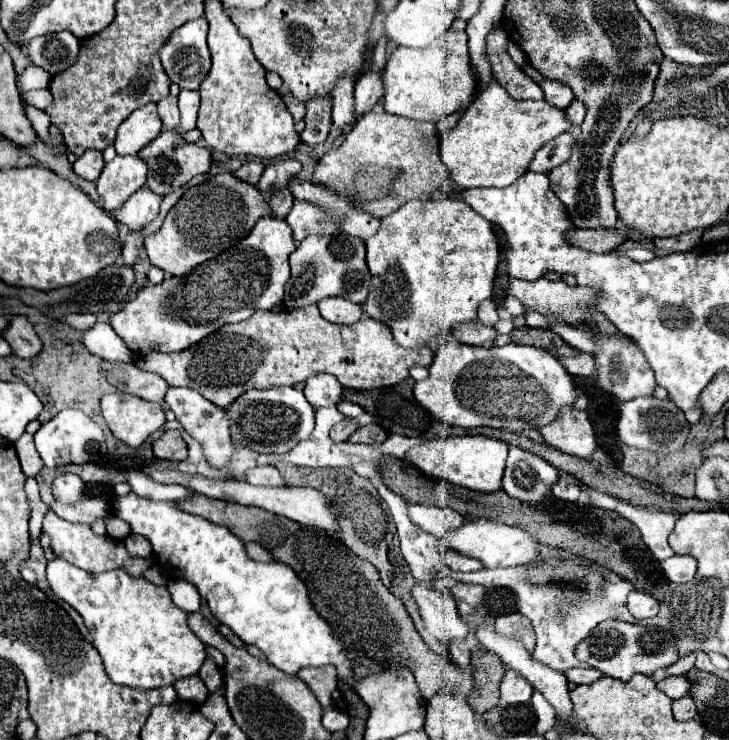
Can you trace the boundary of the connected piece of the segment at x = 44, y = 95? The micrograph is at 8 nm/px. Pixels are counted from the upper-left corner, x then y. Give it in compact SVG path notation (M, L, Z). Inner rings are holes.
M39 89L39 91L29 91L23 95L23 101L27 105L33 105L37 109L45 109L51 105L53 97L51 97L51 91L49 89Z

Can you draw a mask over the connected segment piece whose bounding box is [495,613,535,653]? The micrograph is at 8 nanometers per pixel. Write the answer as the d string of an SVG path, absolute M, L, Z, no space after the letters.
M521 613L501 615L495 621L495 629L501 635L507 635L507 637L513 637L513 639L521 641L525 645L525 649L529 653L533 653L533 647L535 647L535 631L533 631L531 621L525 615L521 615Z

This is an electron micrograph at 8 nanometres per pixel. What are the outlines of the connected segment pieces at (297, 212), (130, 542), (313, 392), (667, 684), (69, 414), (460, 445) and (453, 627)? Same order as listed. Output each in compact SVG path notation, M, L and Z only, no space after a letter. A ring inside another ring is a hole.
M293 201L293 207L285 221L293 227L293 237L297 243L301 243L307 235L337 233L335 221L325 217L325 213L321 213L321 209L317 209L315 205L309 205L305 201Z
M129 535L129 537L123 541L123 545L127 547L127 551L129 551L131 557L145 557L145 559L147 559L147 557L153 553L149 541L145 541L143 537L133 537L133 535Z
M327 373L315 375L305 381L305 397L313 407L335 407L341 401L343 387Z
M665 677L663 681L657 683L657 689L661 689L663 693L667 693L667 697L671 699L681 699L689 693L691 683L685 677Z
M63 409L53 419L41 425L41 429L35 433L35 445L37 451L45 463L45 467L61 467L69 463L89 463L93 461L95 453L107 453L105 437L101 427L87 417L85 413L77 409Z
M465 435L465 437L447 437L447 439L431 439L413 447L407 457L409 461L423 469L427 475L435 475L447 479L453 485L462 486L473 491L497 491L501 489L501 477L505 469L509 445L499 439L483 437L483 435Z
M417 583L413 587L413 597L419 605L419 613L427 631L433 633L437 641L449 645L453 639L467 637L467 625L465 621L461 621L457 613L457 603L453 597L449 597L449 593L441 593L433 587Z

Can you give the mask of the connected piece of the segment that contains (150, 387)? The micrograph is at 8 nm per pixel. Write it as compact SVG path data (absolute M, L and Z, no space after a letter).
M105 361L105 377L109 377L109 383L115 385L119 391L125 391L151 403L163 403L165 393L169 389L167 381L161 375L143 371L135 363Z

